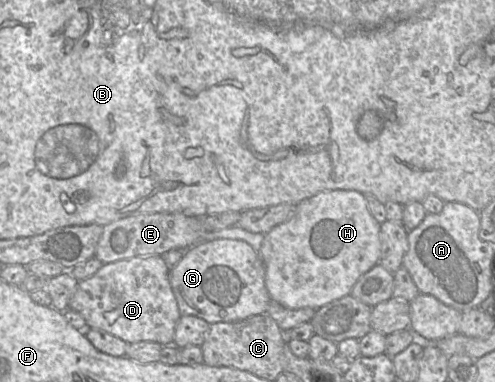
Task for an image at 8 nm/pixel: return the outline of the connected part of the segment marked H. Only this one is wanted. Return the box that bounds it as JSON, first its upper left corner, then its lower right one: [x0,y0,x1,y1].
[259,190,381,309]

